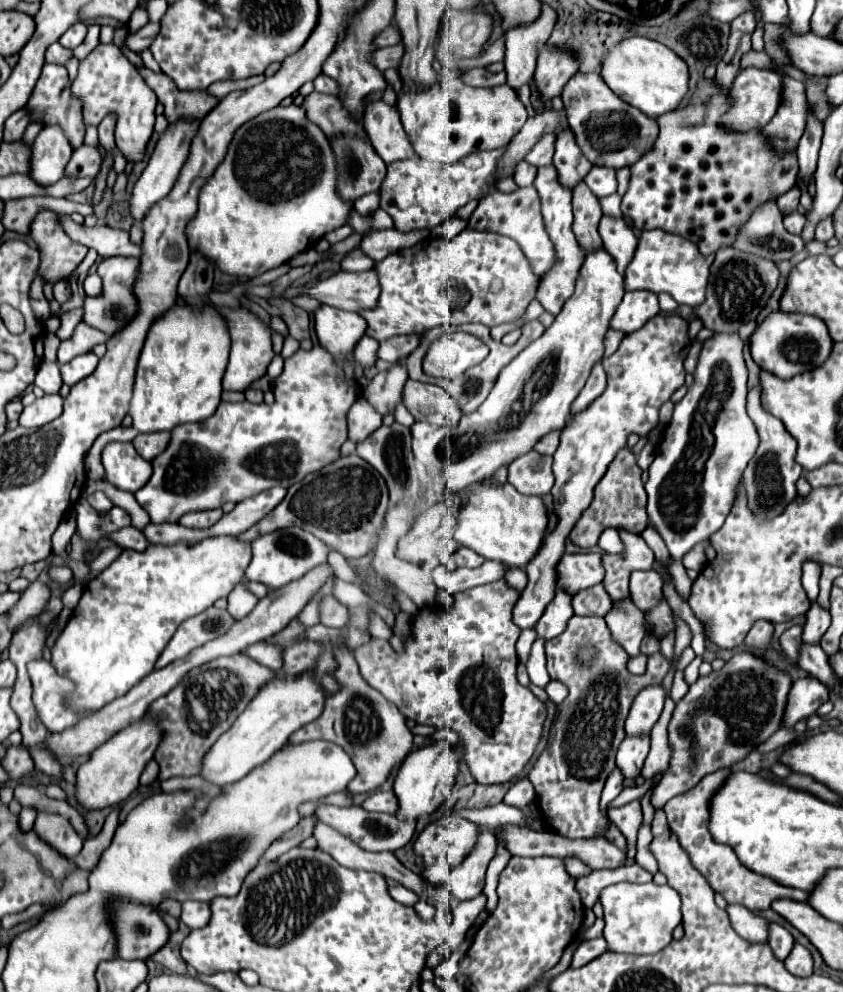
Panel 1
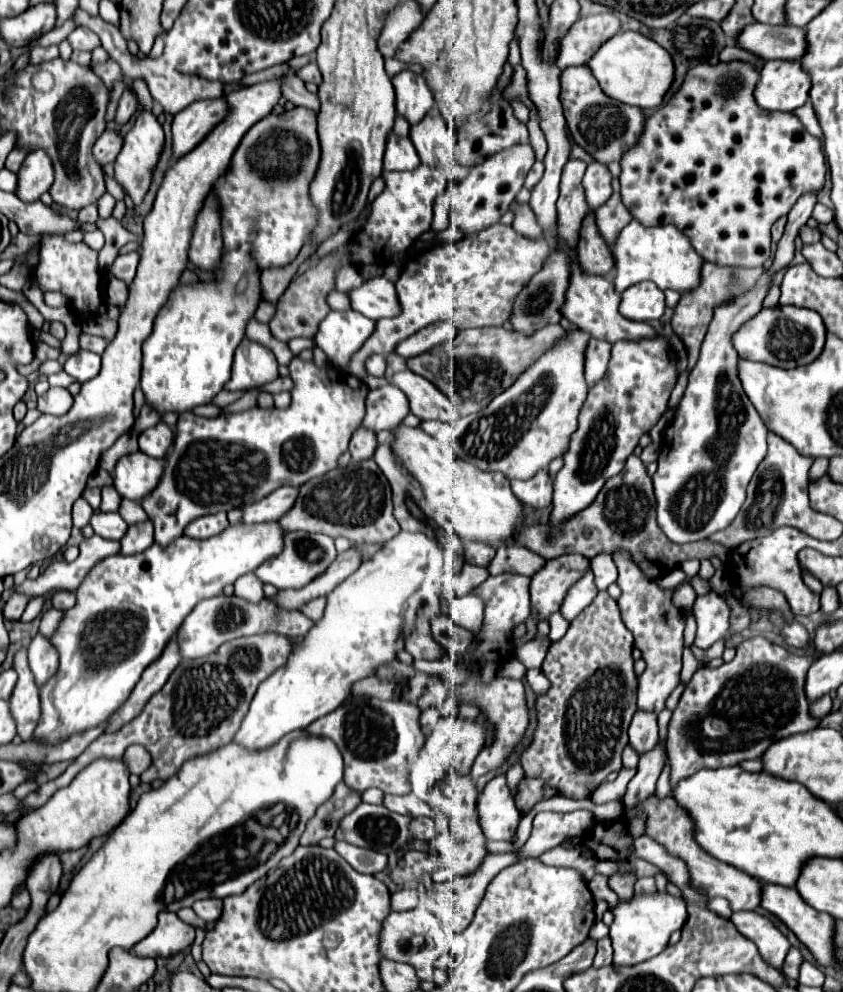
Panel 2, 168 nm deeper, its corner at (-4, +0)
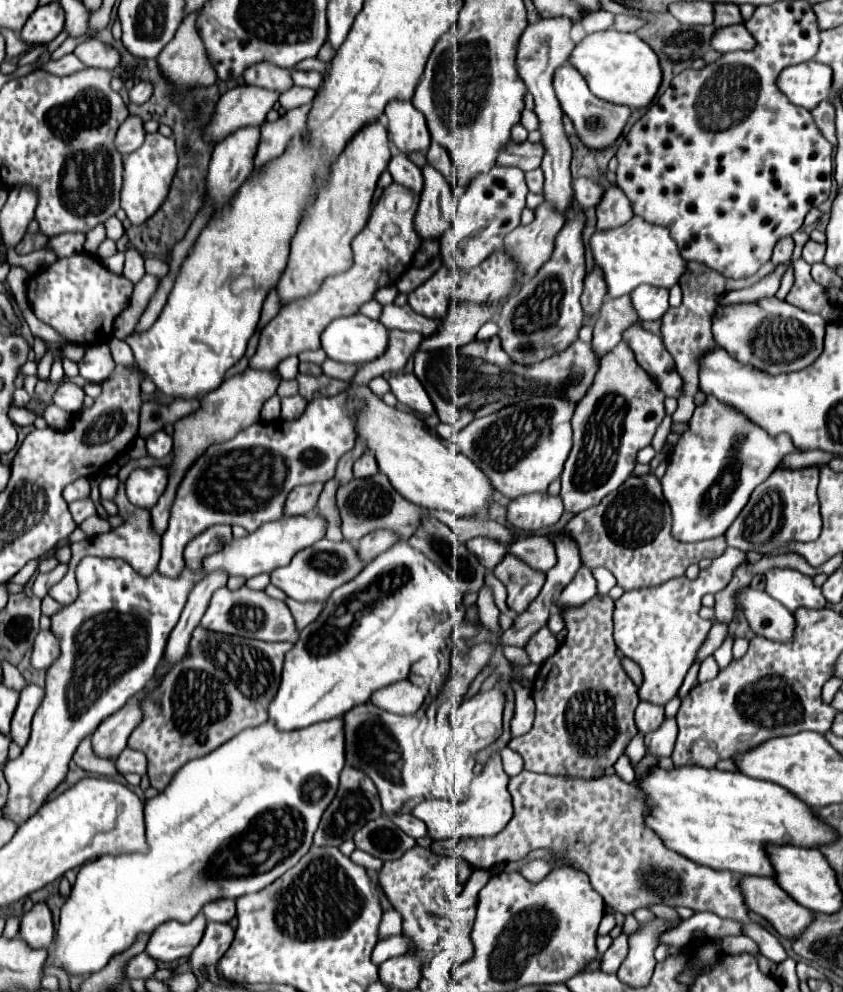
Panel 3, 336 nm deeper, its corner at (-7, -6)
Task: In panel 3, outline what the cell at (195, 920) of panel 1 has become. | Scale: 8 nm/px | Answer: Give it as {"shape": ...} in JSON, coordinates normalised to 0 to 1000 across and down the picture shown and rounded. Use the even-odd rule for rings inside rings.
{"shape":[[[262,905],[241,913],[241,921],[253,929],[272,929],[279,923],[279,907]]]}

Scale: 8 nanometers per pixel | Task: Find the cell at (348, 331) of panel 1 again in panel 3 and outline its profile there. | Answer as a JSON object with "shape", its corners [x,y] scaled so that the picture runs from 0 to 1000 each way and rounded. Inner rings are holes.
{"shape":[[[419,317],[395,323],[381,337],[381,351],[388,355],[388,359],[393,363],[409,367],[433,367],[447,363],[450,359],[454,359],[454,353],[459,353],[459,347],[461,347],[459,331],[452,325],[440,323],[431,317]]]}

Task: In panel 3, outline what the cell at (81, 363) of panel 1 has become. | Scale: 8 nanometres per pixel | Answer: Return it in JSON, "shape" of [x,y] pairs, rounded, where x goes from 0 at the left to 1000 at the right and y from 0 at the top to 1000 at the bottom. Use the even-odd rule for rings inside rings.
{"shape":[[[127,347],[106,349],[98,363],[94,365],[96,379],[108,385],[120,385],[129,381],[134,373],[136,373],[136,365],[132,361],[132,353]]]}

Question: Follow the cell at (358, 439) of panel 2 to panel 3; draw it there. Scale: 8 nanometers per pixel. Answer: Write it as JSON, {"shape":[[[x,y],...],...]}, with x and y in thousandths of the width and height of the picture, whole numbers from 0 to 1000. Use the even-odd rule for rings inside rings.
{"shape":[[[431,458],[421,468],[419,468],[419,480],[421,482],[438,482],[447,476],[447,468],[445,468],[445,462],[435,458]]]}

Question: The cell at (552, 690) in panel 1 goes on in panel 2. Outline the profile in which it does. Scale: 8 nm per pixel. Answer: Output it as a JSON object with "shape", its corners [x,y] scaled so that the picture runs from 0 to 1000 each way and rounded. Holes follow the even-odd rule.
{"shape":[[[626,675],[624,685],[626,685],[626,690],[631,692],[631,696],[633,696],[638,702],[641,702],[641,700],[650,700],[650,696],[652,696],[652,685],[643,679],[643,675]]]}

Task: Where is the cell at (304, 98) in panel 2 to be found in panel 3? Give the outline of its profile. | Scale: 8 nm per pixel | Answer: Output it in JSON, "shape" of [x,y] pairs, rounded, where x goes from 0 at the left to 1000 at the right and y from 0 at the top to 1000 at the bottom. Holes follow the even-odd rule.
{"shape":[[[307,63],[307,65],[295,67],[288,73],[288,79],[293,85],[310,87],[317,91],[329,91],[329,93],[338,93],[348,87],[345,85],[345,71],[329,69],[321,63]]]}

